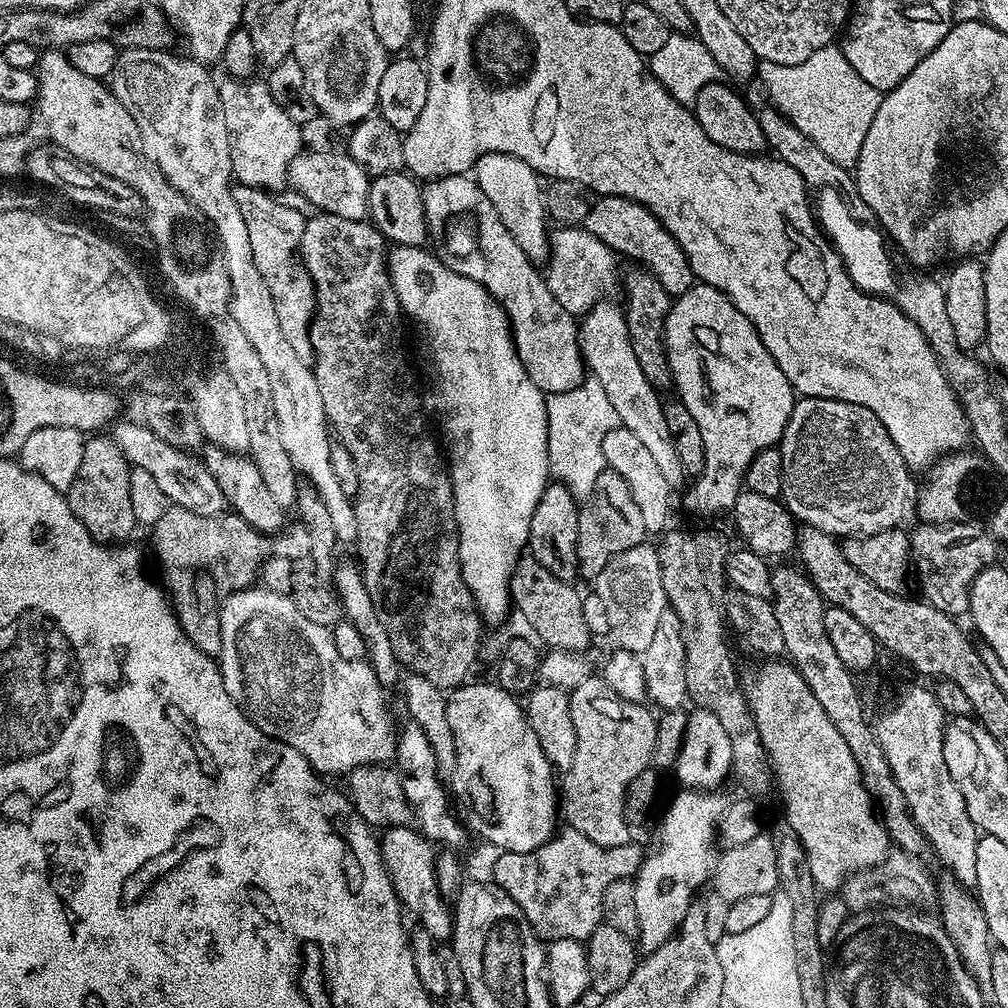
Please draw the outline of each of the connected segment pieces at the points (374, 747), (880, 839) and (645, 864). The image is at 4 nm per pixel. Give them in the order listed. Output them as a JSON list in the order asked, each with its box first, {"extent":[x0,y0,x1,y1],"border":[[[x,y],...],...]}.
[{"extent":[218,586,398,774],"border":[[[253,586],[244,588],[241,592],[227,593],[223,600],[224,605],[221,603],[218,608],[220,614],[218,663],[222,682],[226,686],[226,694],[230,694],[232,701],[244,711],[244,715],[252,723],[258,726],[258,730],[262,730],[268,736],[272,736],[284,744],[294,746],[294,750],[298,750],[298,754],[302,754],[306,758],[306,762],[310,762],[310,766],[317,774],[328,774],[324,772],[347,774],[354,771],[358,766],[366,766],[367,764],[387,765],[395,757],[398,728],[397,725],[392,725],[392,716],[388,713],[388,700],[384,697],[385,685],[381,684],[380,679],[376,677],[371,664],[364,660],[348,662],[346,658],[342,658],[342,654],[338,654],[338,650],[334,650],[334,638],[331,631],[315,622],[310,622],[306,615],[299,610],[291,595],[274,593],[263,586]]]},{"extent":[744,662,890,894],"border":[[[764,662],[760,669],[752,676],[752,681],[744,684],[744,697],[748,700],[750,710],[754,714],[754,722],[758,722],[758,734],[762,734],[762,742],[764,749],[768,751],[768,759],[772,765],[774,773],[774,784],[780,788],[780,796],[784,799],[783,819],[788,821],[789,826],[794,830],[794,834],[798,834],[798,838],[802,842],[802,846],[806,850],[806,858],[810,862],[810,874],[814,874],[814,882],[817,889],[824,894],[832,894],[837,890],[843,889],[849,876],[853,874],[863,873],[864,868],[875,869],[877,866],[883,865],[890,851],[890,841],[888,839],[888,831],[884,829],[884,825],[878,815],[877,809],[872,802],[872,795],[866,790],[866,786],[862,782],[862,774],[858,770],[858,762],[854,760],[854,754],[850,752],[850,746],[846,744],[842,734],[838,734],[837,727],[834,722],[830,722],[830,718],[826,718],[826,710],[822,710],[822,706],[818,702],[818,698],[814,698],[814,694],[810,690],[810,686],[806,684],[802,678],[800,671],[797,671],[791,663],[776,664],[780,662]]]},{"extent":[634,790,722,953],"border":[[[680,790],[680,793],[669,802],[668,809],[664,812],[664,821],[660,824],[660,845],[658,845],[653,852],[649,851],[647,855],[645,855],[644,861],[640,864],[640,869],[636,872],[634,877],[634,904],[638,906],[638,926],[640,927],[638,944],[645,953],[650,953],[658,946],[662,946],[662,942],[666,942],[675,934],[676,927],[680,925],[682,918],[686,918],[686,910],[697,899],[696,891],[698,891],[707,880],[709,883],[710,877],[716,871],[716,862],[718,859],[718,825],[722,811],[722,803],[720,804],[720,800],[716,795],[717,793],[712,790]]]}]

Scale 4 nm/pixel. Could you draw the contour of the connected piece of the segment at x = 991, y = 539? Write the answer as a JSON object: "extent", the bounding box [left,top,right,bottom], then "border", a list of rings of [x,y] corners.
{"extent":[911,522,999,618],"border":[[[950,522],[946,525],[919,523],[918,528],[911,531],[911,563],[914,576],[918,578],[921,597],[935,609],[953,618],[967,615],[969,608],[969,588],[974,578],[983,569],[993,567],[997,563],[999,541],[984,527],[984,529],[969,522]]]}

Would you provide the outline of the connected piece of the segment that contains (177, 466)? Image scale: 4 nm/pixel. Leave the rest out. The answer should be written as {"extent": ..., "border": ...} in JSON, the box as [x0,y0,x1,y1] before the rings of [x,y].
{"extent":[110,422,226,516],"border":[[[120,422],[110,432],[116,445],[128,459],[129,465],[147,470],[158,482],[162,494],[166,494],[166,498],[172,504],[186,506],[186,510],[194,510],[194,514],[203,516],[219,516],[225,511],[226,501],[222,494],[222,486],[218,486],[214,474],[210,474],[210,470],[199,455],[182,448],[175,448],[169,442],[158,438],[148,427],[137,424]]]}

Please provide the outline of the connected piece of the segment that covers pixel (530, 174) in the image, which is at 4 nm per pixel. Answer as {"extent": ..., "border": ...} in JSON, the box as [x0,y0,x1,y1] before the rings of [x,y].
{"extent":[474,154,550,266],"border":[[[486,154],[476,160],[474,169],[476,185],[490,198],[490,206],[498,210],[498,218],[502,218],[502,226],[510,230],[510,238],[522,246],[522,254],[533,264],[540,266],[547,261],[550,251],[550,225],[544,206],[544,188],[541,177],[522,158],[514,158],[510,154]]]}

